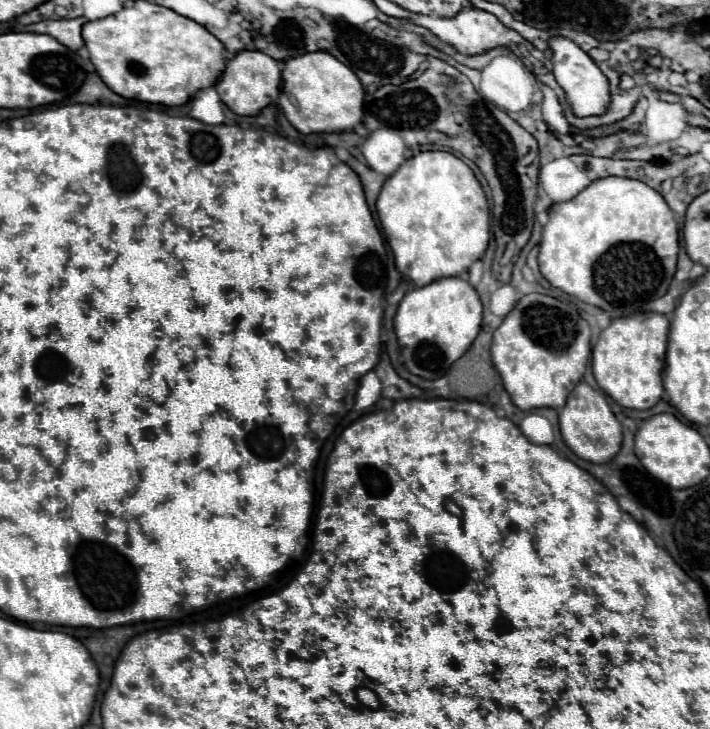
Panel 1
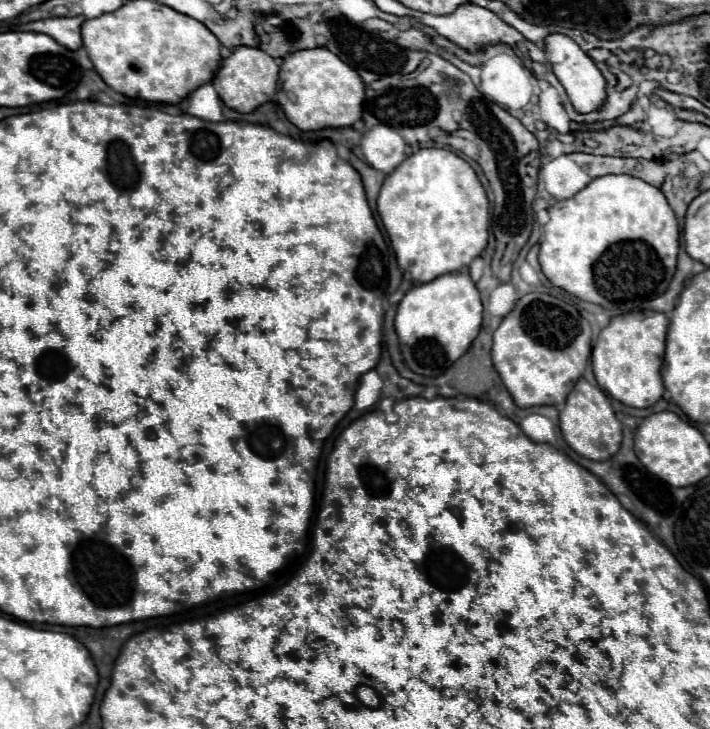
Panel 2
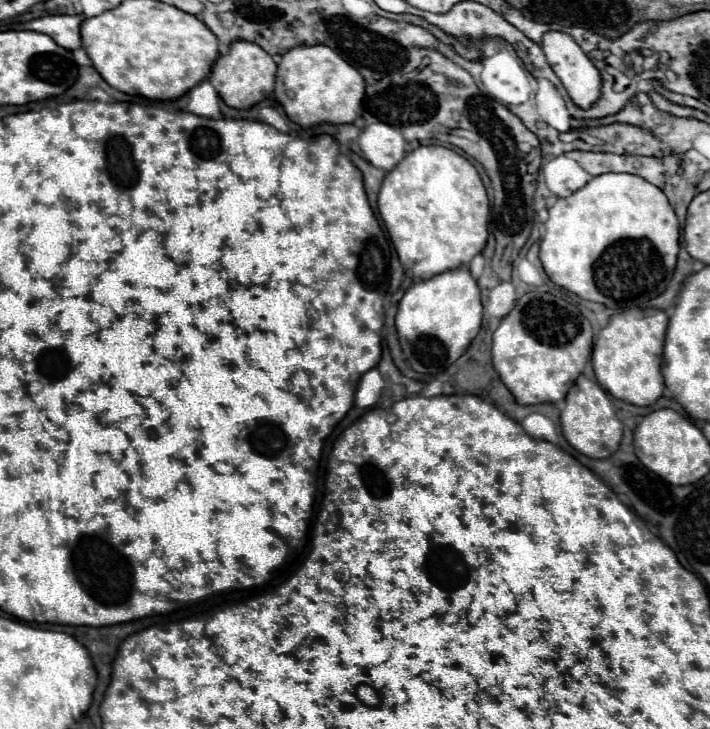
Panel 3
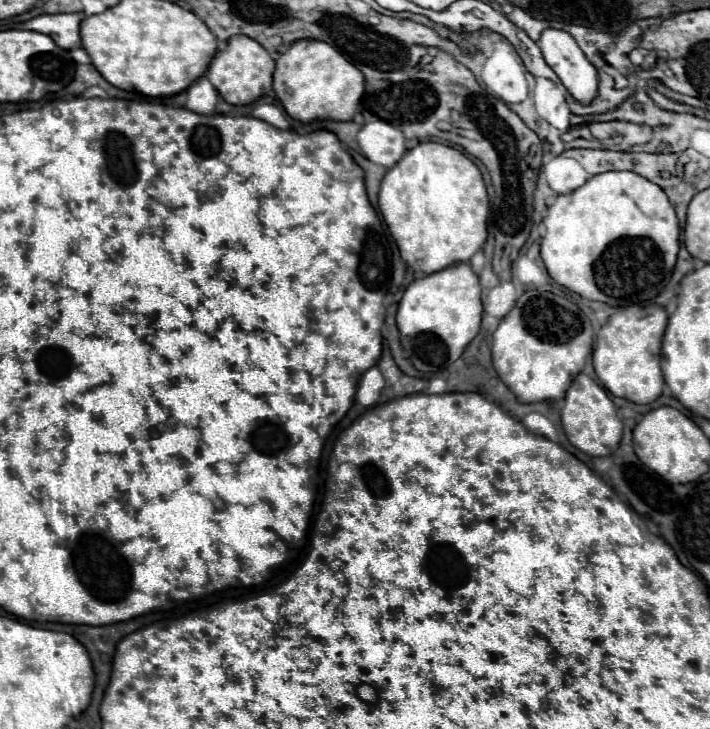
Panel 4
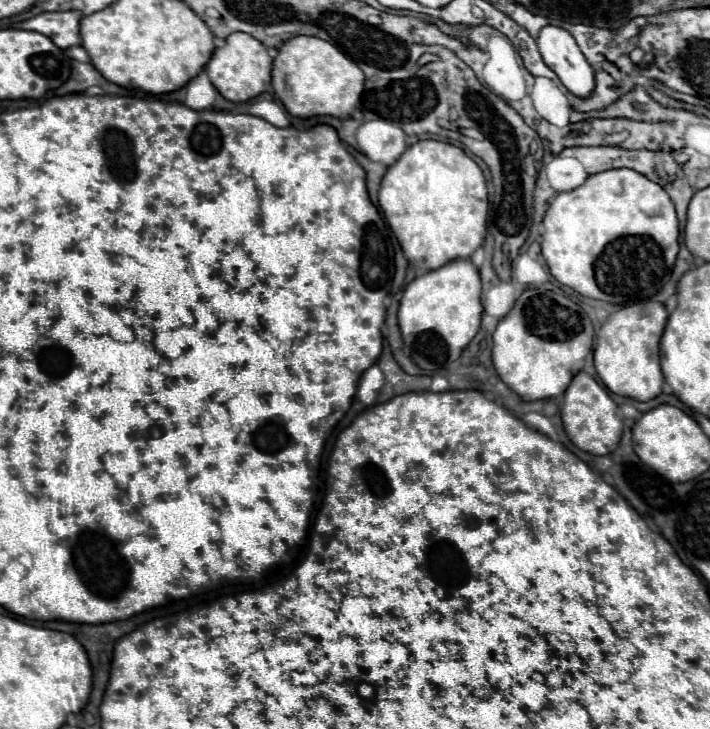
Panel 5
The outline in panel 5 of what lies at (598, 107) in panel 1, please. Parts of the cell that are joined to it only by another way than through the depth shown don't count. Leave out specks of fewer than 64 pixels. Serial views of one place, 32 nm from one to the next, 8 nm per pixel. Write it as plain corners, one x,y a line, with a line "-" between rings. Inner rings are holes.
544,26
536,38
544,64
576,96
590,96
594,70
582,56
572,34
560,26

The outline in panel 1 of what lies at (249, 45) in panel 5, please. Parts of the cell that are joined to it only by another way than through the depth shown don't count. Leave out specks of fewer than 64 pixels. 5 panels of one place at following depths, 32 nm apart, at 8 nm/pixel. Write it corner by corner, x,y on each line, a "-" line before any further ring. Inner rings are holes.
240,50
232,58
226,60
226,68
214,84
220,100
236,114
252,116
258,114
264,106
276,102
278,98
278,80
280,80
280,64
266,56
260,50

